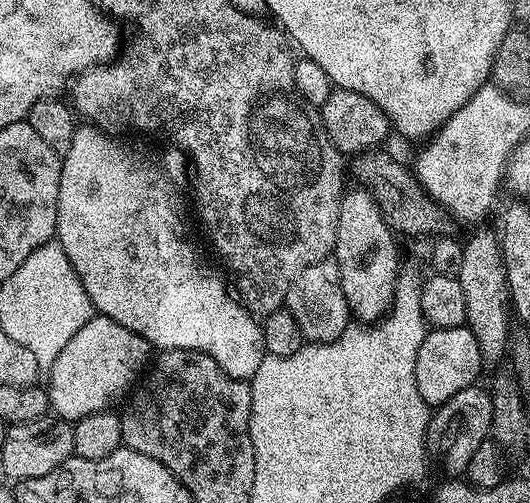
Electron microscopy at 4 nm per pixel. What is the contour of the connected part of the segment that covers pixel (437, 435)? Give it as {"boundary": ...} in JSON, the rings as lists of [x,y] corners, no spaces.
{"boundary":[[[474,385],[472,387],[468,387],[467,389],[463,389],[463,393],[455,393],[455,397],[451,397],[451,401],[447,401],[446,403],[441,404],[440,407],[436,408],[430,414],[429,421],[427,424],[427,451],[430,456],[433,455],[438,459],[439,462],[445,466],[445,475],[449,477],[461,477],[464,476],[465,470],[467,469],[467,465],[471,465],[471,457],[475,453],[475,449],[479,449],[479,445],[483,445],[490,438],[490,431],[492,429],[492,401],[490,399],[490,392],[488,390],[483,389],[480,391],[480,386]]]}

